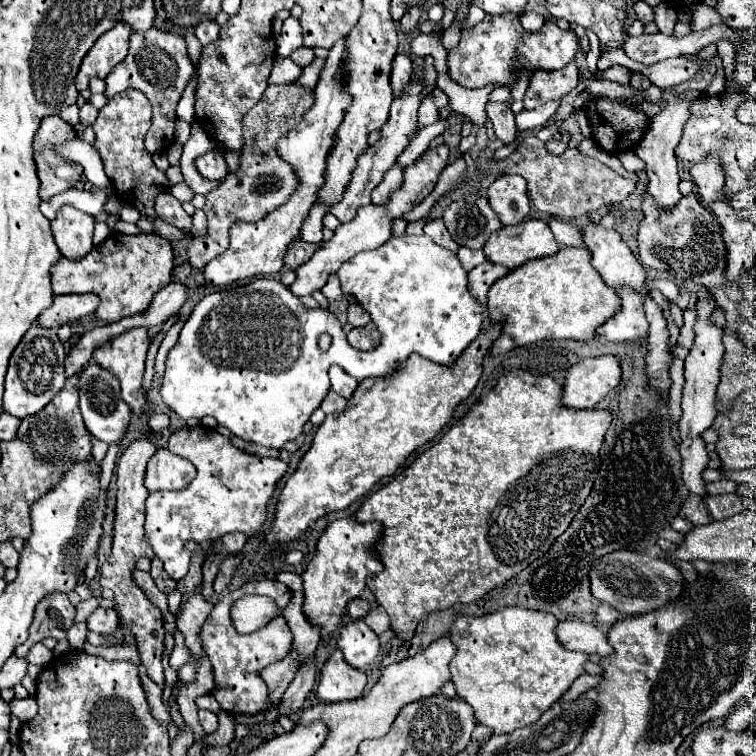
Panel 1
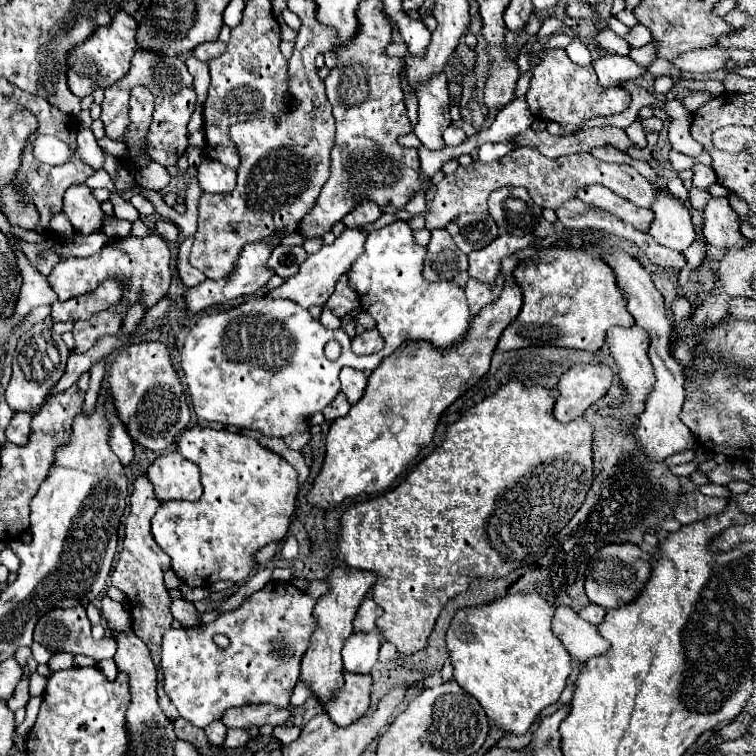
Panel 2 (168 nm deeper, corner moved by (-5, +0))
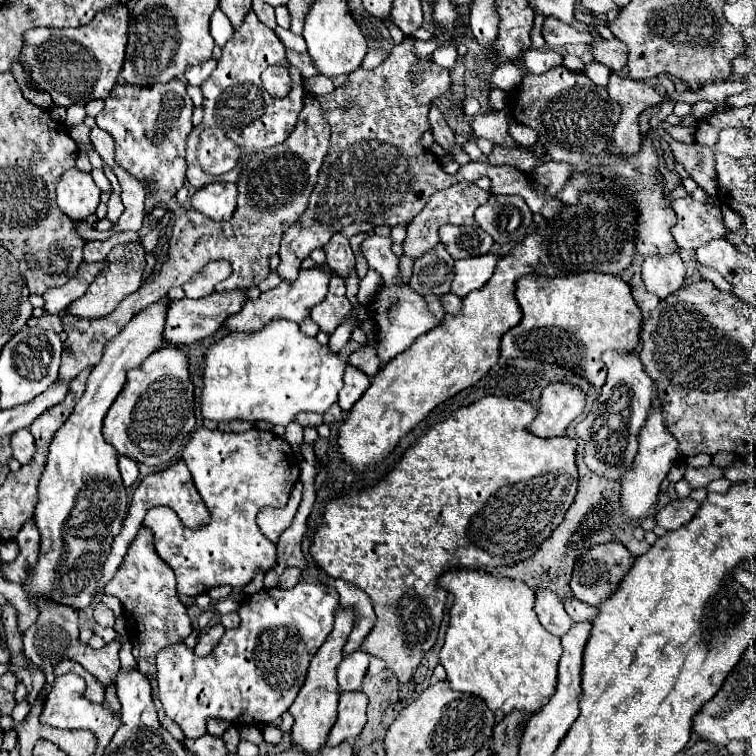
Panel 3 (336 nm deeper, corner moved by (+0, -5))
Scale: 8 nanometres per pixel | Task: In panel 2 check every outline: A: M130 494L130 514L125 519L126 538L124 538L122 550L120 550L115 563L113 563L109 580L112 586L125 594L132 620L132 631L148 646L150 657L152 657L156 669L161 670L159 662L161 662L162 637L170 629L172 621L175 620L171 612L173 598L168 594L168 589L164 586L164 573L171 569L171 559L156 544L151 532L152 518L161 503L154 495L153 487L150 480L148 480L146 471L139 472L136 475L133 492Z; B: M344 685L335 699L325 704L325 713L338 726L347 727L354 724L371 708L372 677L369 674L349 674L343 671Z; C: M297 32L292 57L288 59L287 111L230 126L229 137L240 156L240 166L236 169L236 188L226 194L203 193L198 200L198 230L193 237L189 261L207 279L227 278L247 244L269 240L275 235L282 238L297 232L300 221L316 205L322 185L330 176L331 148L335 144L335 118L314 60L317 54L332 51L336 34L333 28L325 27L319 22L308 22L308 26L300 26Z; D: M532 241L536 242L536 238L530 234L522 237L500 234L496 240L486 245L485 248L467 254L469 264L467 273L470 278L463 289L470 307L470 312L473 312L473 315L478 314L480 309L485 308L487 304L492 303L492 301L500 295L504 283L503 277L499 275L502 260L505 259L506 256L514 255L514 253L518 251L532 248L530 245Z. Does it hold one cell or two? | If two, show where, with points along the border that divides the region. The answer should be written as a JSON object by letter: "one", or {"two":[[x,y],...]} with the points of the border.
{"A":"one","B":"one","C":"one","D":{"two":[[499,276],[491,282],[479,281],[474,277],[470,278]]}}

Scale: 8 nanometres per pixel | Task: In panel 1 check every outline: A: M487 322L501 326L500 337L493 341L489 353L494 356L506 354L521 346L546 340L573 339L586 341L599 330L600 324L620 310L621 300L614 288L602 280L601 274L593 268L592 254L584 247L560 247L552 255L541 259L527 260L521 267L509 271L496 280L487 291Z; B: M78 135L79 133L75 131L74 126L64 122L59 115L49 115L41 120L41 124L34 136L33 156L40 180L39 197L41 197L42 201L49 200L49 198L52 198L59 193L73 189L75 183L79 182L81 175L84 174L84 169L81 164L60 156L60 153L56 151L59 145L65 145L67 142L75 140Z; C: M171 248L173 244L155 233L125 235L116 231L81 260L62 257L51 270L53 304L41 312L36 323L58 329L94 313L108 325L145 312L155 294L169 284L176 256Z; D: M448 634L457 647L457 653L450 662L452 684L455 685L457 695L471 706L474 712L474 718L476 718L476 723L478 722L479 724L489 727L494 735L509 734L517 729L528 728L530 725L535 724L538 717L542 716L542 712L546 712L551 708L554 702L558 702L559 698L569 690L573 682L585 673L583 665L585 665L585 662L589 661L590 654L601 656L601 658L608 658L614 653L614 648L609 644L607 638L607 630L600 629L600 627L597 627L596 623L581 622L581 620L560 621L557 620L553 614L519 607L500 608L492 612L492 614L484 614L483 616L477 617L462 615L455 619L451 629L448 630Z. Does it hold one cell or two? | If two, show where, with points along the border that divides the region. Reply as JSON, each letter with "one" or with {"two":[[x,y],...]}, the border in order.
{"A":"one","B":"one","C":{"two":[[54,295],[91,292],[99,300],[94,313]]},"D":{"two":[[559,620],[556,625],[556,635],[560,643],[568,649],[589,654]]}}

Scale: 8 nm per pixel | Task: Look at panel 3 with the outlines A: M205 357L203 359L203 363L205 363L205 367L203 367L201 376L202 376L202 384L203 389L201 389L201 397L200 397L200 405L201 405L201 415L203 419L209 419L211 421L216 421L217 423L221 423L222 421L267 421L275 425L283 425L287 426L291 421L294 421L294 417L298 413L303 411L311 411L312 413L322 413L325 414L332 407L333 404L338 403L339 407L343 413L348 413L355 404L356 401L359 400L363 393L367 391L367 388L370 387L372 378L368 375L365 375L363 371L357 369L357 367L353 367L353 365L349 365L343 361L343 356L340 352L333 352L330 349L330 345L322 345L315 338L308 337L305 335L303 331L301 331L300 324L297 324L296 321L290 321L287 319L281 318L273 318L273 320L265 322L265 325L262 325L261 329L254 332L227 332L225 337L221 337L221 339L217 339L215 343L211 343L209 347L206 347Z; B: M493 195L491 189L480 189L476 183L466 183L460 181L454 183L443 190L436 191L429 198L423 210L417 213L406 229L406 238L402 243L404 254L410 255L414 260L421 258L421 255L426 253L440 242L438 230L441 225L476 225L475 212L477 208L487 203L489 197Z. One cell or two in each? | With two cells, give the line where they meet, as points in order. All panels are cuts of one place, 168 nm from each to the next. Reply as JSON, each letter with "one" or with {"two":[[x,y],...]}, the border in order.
{"A":{"two":[[347,364],[342,375],[343,385],[338,391],[336,402]]},"B":"one"}

